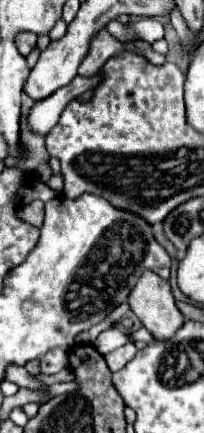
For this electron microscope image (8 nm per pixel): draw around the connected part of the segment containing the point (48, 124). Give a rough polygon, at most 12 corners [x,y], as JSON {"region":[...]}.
{"region":[[77,75],[29,113],[35,133],[47,135],[65,105],[101,83],[101,75]]}

